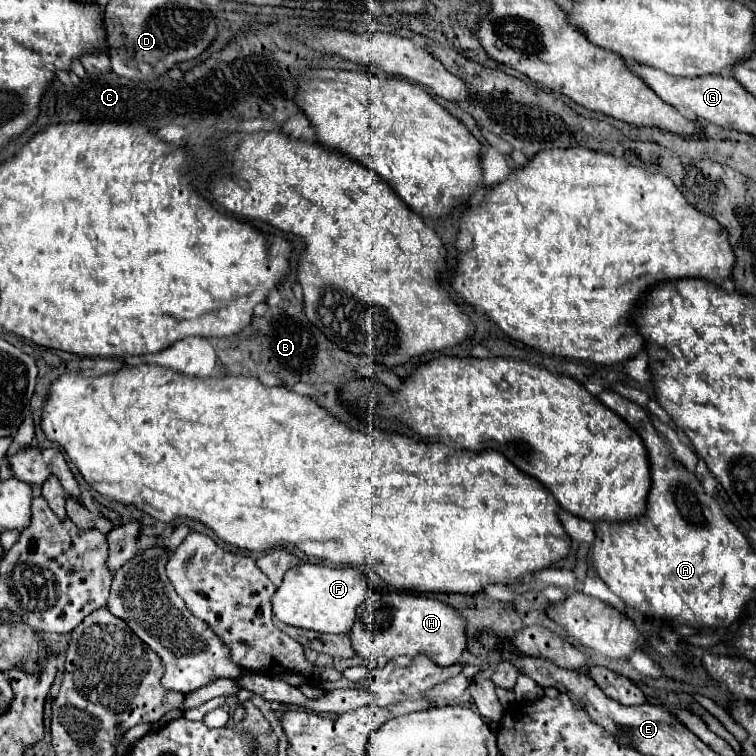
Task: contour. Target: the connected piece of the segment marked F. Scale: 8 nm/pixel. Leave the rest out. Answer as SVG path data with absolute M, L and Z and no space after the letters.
M302 563L284 575L284 581L276 589L270 605L272 615L286 625L318 633L350 633L356 619L356 607L366 601L366 593L366 577L356 567L326 567Z

